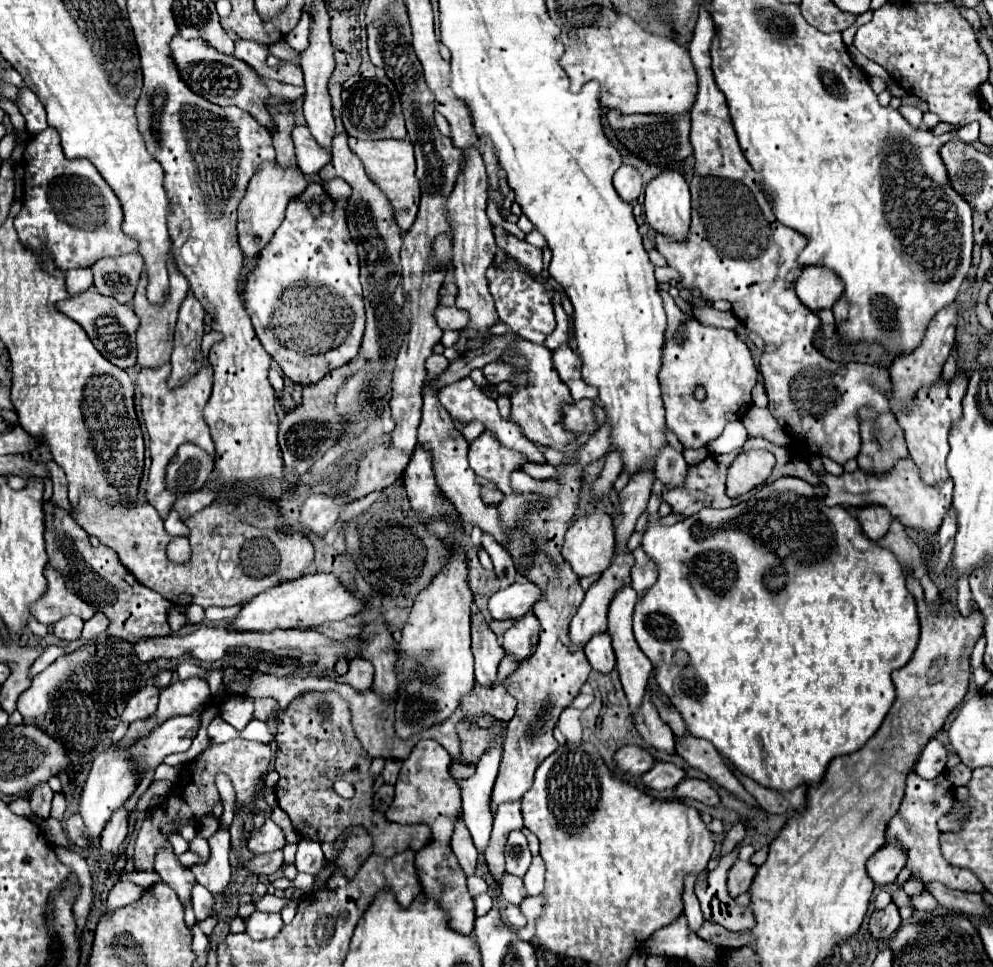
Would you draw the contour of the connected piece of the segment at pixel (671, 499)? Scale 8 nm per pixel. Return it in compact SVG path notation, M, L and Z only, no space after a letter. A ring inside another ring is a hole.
M737 452L721 454L721 456L709 454L707 460L703 460L701 464L689 468L689 476L683 482L683 486L679 486L679 488L663 488L663 500L667 504L671 504L673 512L681 512L685 516L691 516L691 514L699 512L701 508L707 508L707 506L711 506L711 508L733 506L733 500L725 492L725 478L727 478L727 470L729 470L735 456L737 456Z

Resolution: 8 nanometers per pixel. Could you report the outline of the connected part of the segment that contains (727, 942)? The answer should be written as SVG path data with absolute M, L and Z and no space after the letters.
M703 922L703 926L699 928L697 936L703 938L705 942L711 942L711 944L719 946L719 948L740 948L753 943L755 940L750 933L744 933L744 935L737 933L737 936L735 936L733 932L725 930L719 924L713 924L713 922Z

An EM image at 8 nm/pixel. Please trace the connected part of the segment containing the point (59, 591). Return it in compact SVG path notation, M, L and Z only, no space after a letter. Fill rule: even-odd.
M45 568L45 578L49 582L49 588L43 594L43 600L39 600L39 604L35 604L35 612L33 612L33 616L41 624L53 626L57 620L61 620L63 616L69 616L69 614L89 620L95 614L95 608L91 608L87 602L79 600L79 596L75 596L73 592L67 592L63 576L59 576L59 572L51 572L51 568Z

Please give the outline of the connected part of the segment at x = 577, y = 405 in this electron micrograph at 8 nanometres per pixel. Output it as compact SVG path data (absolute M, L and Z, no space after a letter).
M587 398L571 402L571 404L569 402L561 404L563 428L567 432L573 432L573 434L591 434L591 432L595 432L591 406L593 406L593 402L587 400Z

